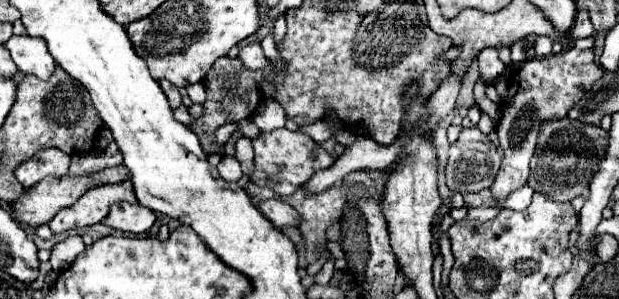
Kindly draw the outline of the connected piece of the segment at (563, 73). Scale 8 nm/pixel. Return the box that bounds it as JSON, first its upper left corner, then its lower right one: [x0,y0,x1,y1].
[489,49,603,203]

